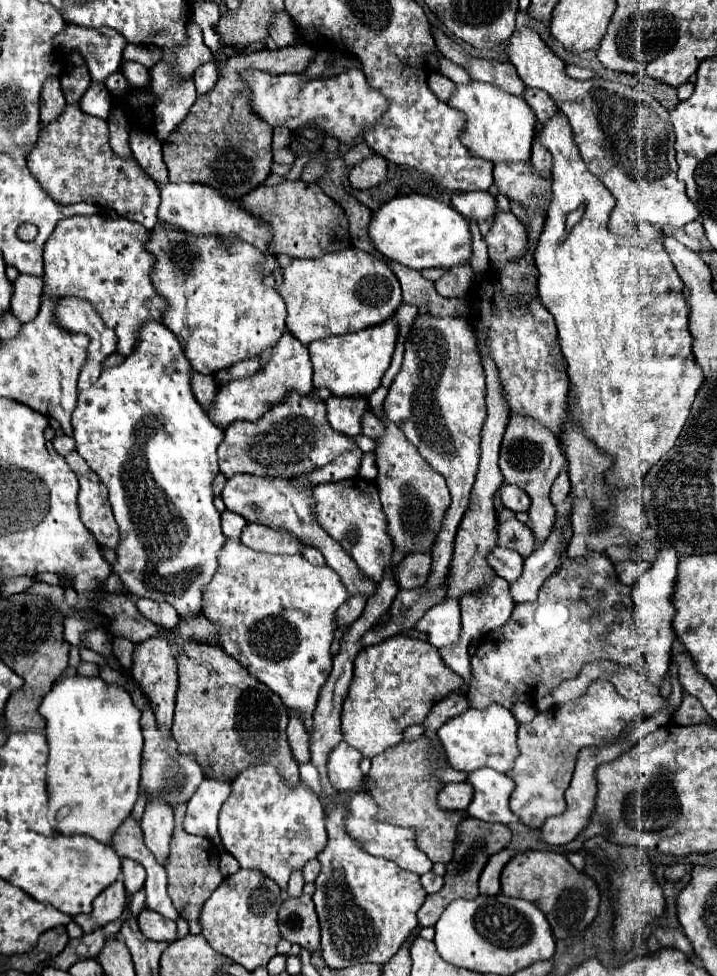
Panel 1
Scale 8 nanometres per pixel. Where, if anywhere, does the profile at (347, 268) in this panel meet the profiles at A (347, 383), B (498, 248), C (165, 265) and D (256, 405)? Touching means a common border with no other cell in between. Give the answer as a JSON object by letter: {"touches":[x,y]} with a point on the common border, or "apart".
{"A":{"touches":[351,332]},"B":"apart","C":{"touches":[285,308]},"D":{"touches":[296,337]}}

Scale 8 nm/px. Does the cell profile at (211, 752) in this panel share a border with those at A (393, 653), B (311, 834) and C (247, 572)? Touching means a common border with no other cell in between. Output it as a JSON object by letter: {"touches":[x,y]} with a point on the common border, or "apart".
{"A":"apart","B":{"touches":[273,769]},"C":{"touches":[264,684]}}

